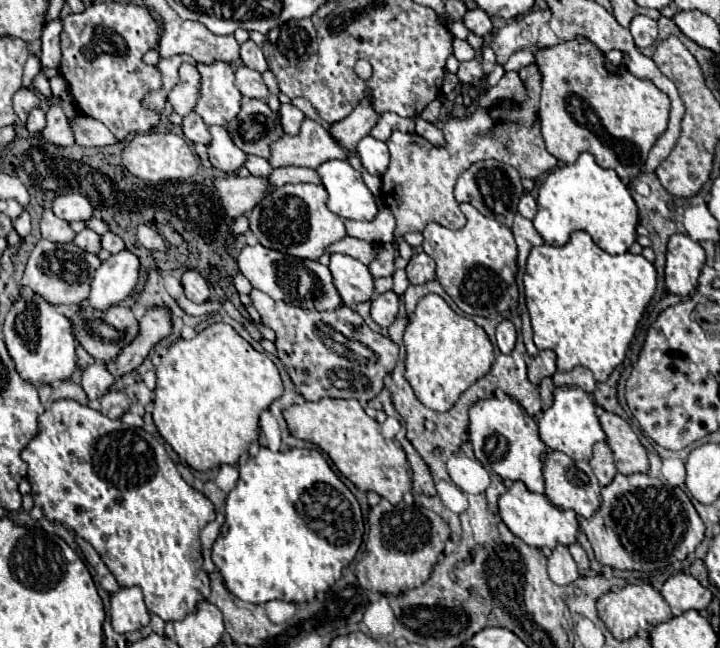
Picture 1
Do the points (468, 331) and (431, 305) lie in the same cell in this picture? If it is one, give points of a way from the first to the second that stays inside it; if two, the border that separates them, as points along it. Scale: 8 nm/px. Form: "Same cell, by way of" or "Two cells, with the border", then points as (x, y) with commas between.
Same cell, by way of (447, 324)

